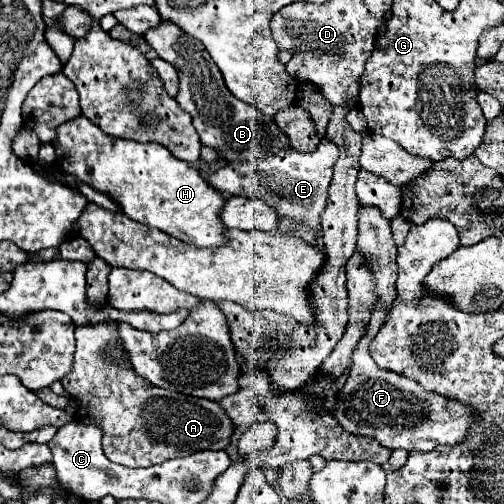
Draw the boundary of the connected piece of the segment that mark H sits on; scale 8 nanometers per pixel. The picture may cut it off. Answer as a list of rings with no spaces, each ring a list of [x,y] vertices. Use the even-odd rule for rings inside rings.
[[[81,115],[59,127],[53,147],[57,149],[55,163],[63,171],[111,195],[129,219],[157,227],[195,247],[223,247],[229,241],[225,235],[227,227],[221,219],[221,209],[227,201],[225,195],[211,187],[195,167],[175,159],[163,145],[103,135],[97,125]]]

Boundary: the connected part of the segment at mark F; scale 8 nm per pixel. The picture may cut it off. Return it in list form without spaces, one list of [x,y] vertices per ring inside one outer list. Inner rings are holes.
[[[379,307],[371,317],[365,335],[353,351],[353,365],[337,401],[335,415],[343,429],[355,435],[367,435],[383,443],[389,449],[405,451],[433,451],[439,445],[459,445],[467,439],[469,429],[479,423],[475,407],[467,403],[447,399],[433,391],[425,391],[417,381],[405,375],[379,369],[369,353],[369,343],[383,325],[383,313]]]

